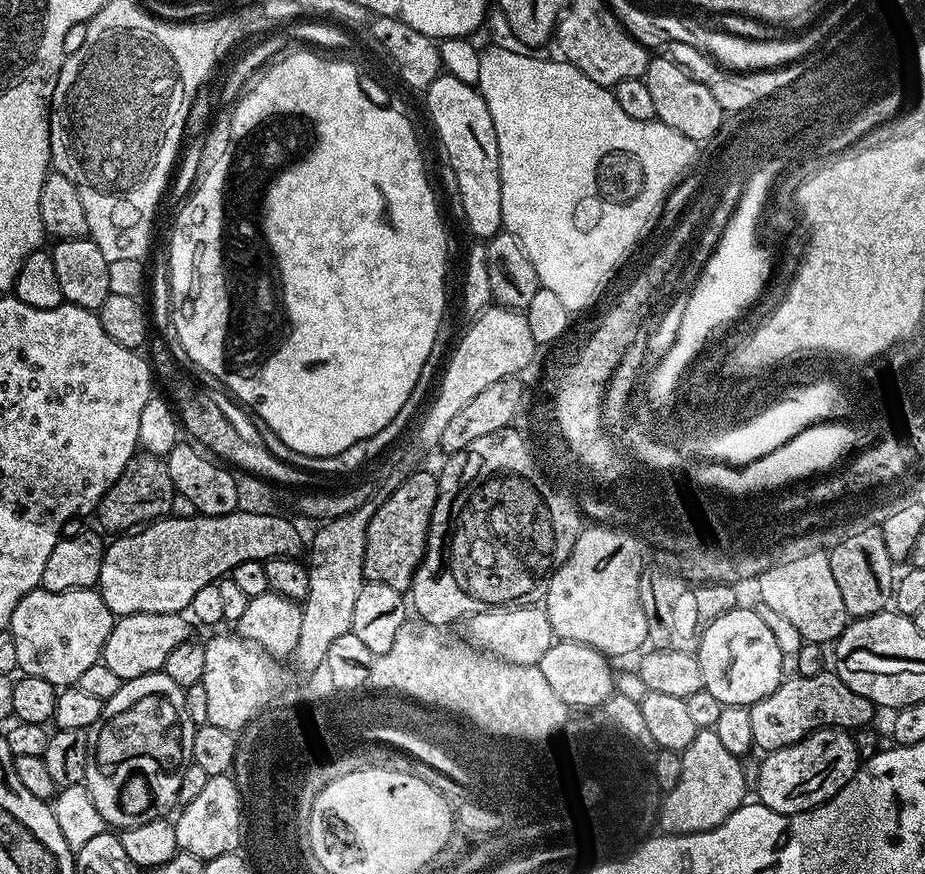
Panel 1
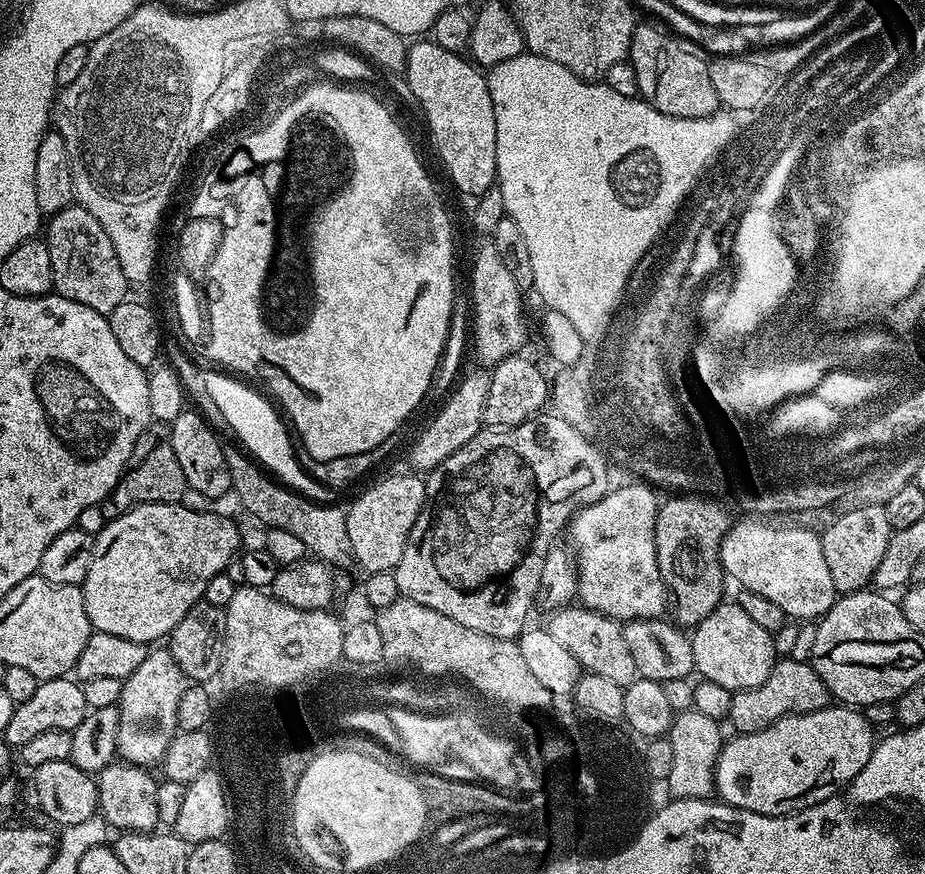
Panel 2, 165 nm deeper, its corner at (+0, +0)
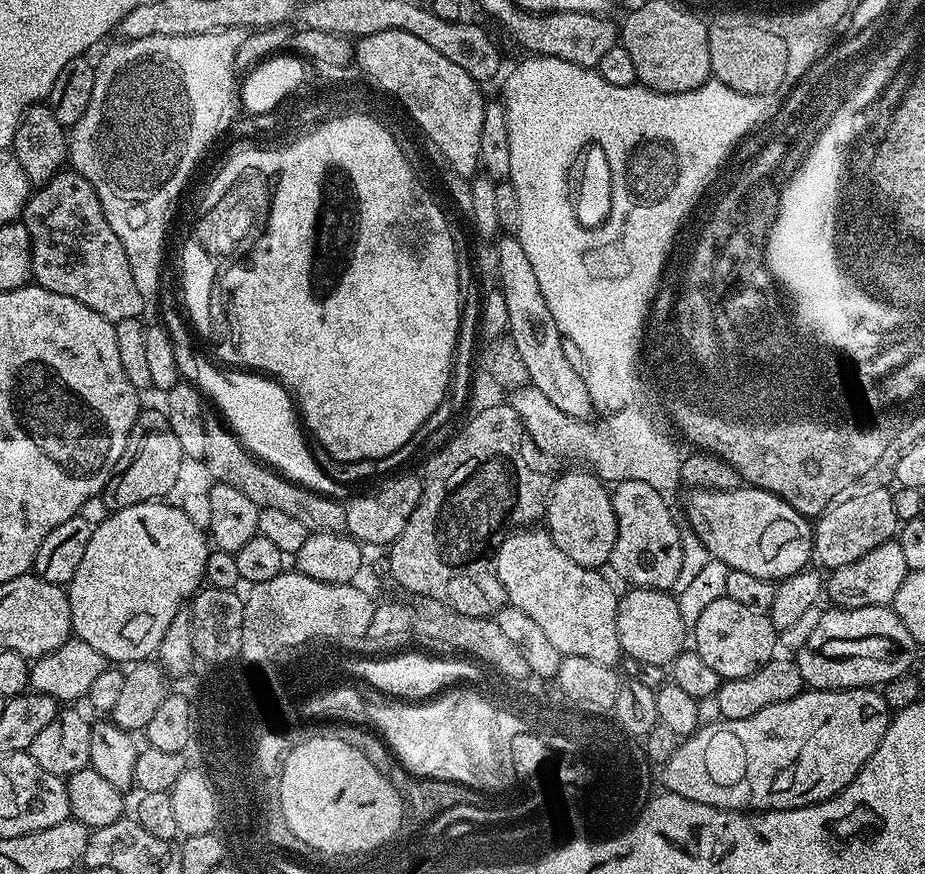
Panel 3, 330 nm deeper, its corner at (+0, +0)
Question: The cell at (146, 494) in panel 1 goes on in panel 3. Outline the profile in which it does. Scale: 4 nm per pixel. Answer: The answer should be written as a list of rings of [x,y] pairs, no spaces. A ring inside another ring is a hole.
[[[145,407],[137,416],[134,426],[128,435],[126,450],[114,466],[112,476],[106,482],[102,497],[112,512],[126,506],[138,506],[148,500],[160,500],[180,480],[180,471],[186,465],[182,445],[174,435],[168,421],[167,411]]]

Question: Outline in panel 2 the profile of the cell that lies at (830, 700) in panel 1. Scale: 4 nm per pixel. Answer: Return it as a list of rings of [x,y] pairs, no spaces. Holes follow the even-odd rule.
[[[780,658],[770,670],[770,678],[766,678],[762,686],[732,693],[728,716],[739,733],[757,732],[770,726],[778,718],[786,718],[794,714],[810,714],[814,710],[829,707],[829,704],[829,690],[822,682],[822,678],[818,678],[818,674],[812,669],[808,660]]]

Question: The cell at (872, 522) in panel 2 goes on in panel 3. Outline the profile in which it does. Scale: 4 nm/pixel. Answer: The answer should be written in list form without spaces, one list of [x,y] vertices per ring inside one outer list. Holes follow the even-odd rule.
[[[887,487],[866,490],[845,503],[829,506],[819,515],[812,534],[815,563],[820,563],[819,567],[824,570],[850,566],[850,562],[858,562],[862,554],[870,554],[874,546],[882,546],[882,542],[893,539],[897,532],[892,492]]]

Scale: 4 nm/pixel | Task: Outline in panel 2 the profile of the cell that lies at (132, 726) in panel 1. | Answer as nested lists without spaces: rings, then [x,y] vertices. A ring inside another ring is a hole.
[[[153,647],[148,656],[142,658],[142,666],[138,666],[138,670],[134,670],[134,674],[130,674],[124,681],[118,705],[120,721],[115,755],[123,763],[153,766],[163,761],[178,731],[178,698],[182,698],[185,687],[186,678],[167,647]]]

